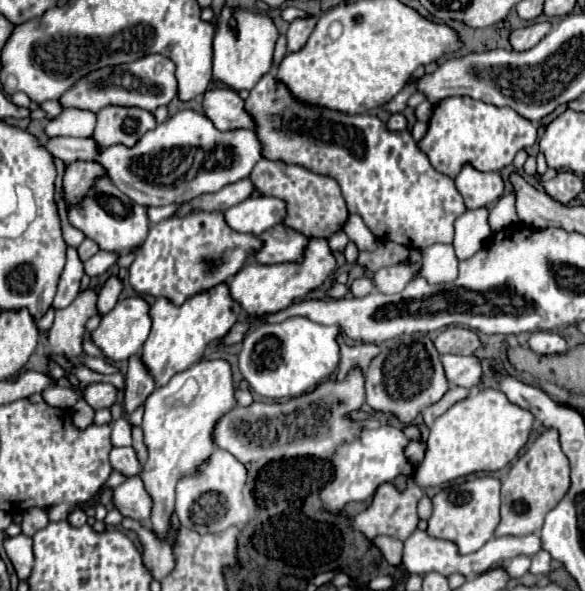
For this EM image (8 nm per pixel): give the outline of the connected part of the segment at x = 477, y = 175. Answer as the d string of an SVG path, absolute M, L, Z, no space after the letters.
M469 163L455 177L455 187L465 199L467 209L487 207L503 195L503 179L499 173L483 173Z

